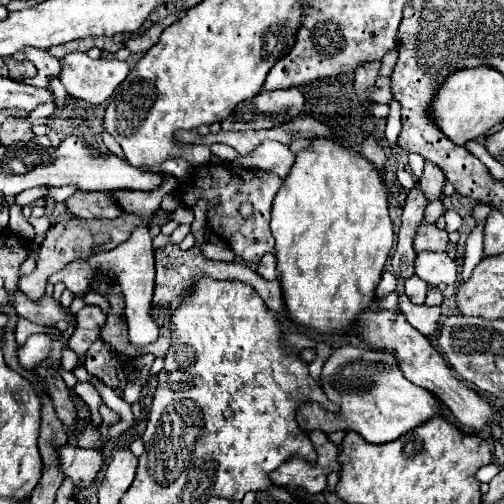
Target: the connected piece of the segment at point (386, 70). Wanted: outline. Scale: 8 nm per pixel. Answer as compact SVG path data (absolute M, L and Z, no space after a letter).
M394 48L394 50L390 50L390 52L382 58L382 70L380 70L380 74L382 74L382 76L390 76L392 70L394 70L396 60L398 60L398 50Z

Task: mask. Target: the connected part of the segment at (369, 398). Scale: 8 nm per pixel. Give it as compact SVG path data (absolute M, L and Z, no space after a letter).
M350 344L338 346L322 368L322 388L328 398L338 404L338 412L324 412L322 408L314 408L306 404L298 410L296 418L304 432L320 430L324 434L336 430L354 430L370 444L386 444L408 430L428 422L434 416L442 416L444 406L442 402L430 392L420 386L408 382L396 362L396 352L376 350L376 348L356 348Z

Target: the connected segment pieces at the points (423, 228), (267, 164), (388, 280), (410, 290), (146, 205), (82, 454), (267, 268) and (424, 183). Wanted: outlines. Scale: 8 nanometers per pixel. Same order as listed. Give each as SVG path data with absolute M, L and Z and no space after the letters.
M422 222L416 232L416 238L414 238L414 250L416 252L420 252L420 250L446 252L448 250L448 232L442 232L436 226Z
M264 142L260 144L252 154L236 158L236 166L244 168L260 168L260 170L272 170L280 178L286 178L292 164L294 164L294 152L280 142Z
M384 270L382 280L380 280L378 288L376 288L376 298L378 298L378 300L382 300L384 296L388 296L388 294L390 294L390 292L394 292L394 290L396 290L396 276L394 276L392 272Z
M416 274L406 280L406 296L414 304L422 304L424 298L426 298L426 292L428 292L428 284L422 278L418 278Z
M168 176L166 182L150 192L140 192L140 190L120 190L114 192L114 196L118 198L120 206L124 208L124 212L134 212L140 214L142 218L148 218L154 210L160 208L160 200L170 192L178 188L178 180Z
M62 446L60 450L60 464L68 478L72 478L74 486L80 490L86 490L96 480L98 472L102 470L104 456L98 450L84 450L76 446Z
M270 252L270 254L264 254L264 258L260 260L256 272L258 272L264 280L276 280L276 278L278 278L278 274L276 274L276 258L274 258L272 252Z
M426 162L424 166L424 174L420 178L420 190L424 192L424 196L428 198L428 202L436 202L442 198L442 190L444 190L444 174L442 170L432 164L432 162Z

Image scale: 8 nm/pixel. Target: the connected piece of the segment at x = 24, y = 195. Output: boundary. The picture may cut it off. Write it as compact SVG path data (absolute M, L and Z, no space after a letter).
M44 188L27 189L16 196L15 202L18 206L26 206L26 204L34 202L36 198L40 198L40 196L44 196Z

